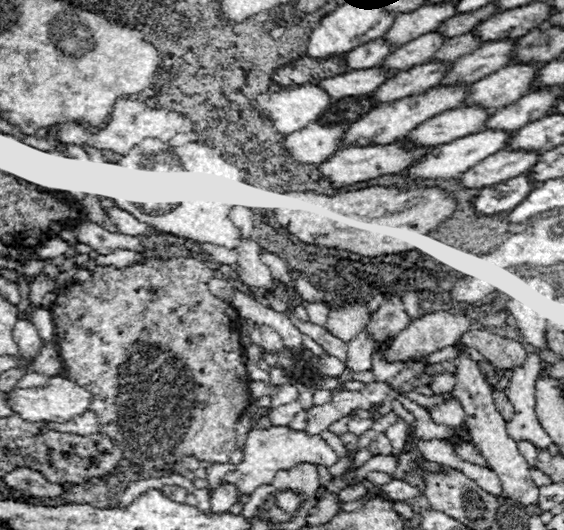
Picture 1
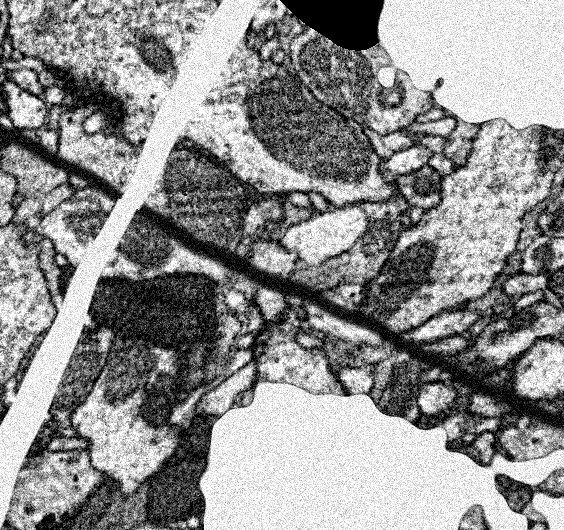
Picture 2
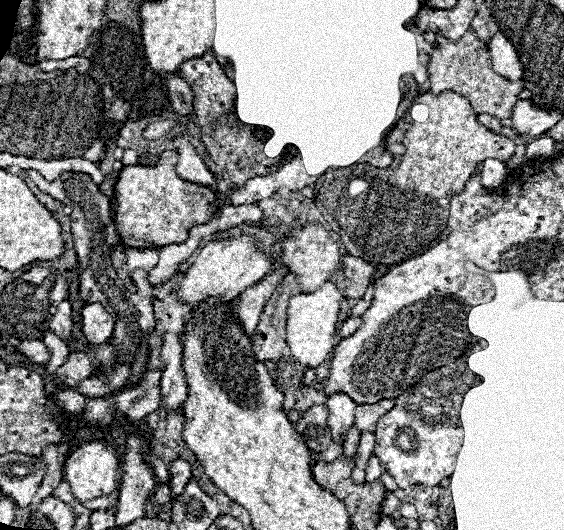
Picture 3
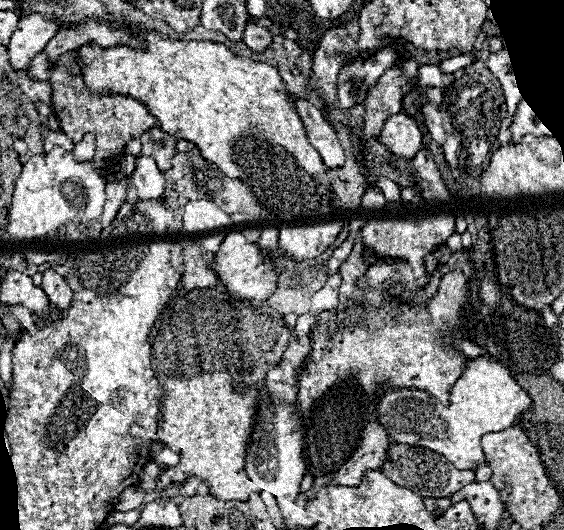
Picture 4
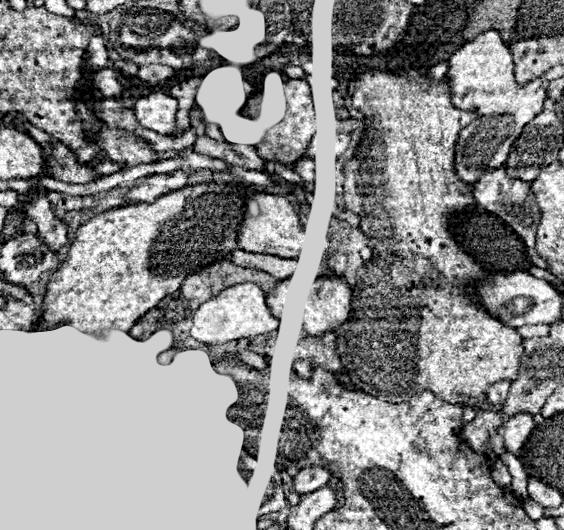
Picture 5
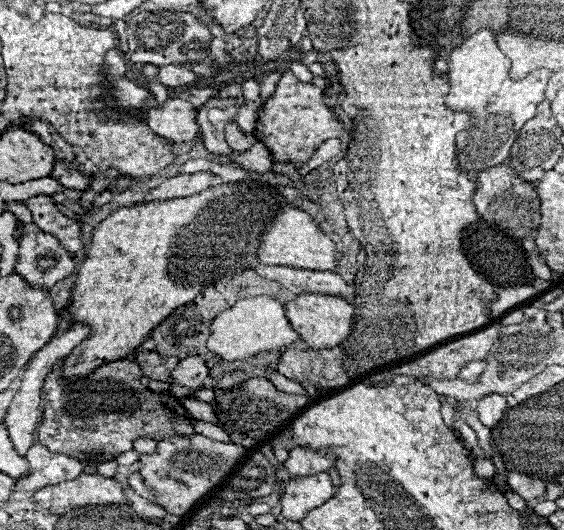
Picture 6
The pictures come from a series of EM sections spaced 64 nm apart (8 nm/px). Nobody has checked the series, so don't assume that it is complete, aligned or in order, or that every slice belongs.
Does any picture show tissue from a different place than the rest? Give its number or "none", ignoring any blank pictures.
1

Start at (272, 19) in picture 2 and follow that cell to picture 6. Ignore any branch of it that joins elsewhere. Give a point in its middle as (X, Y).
(303, 494)

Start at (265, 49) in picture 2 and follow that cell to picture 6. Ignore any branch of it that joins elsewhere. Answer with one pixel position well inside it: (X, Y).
(304, 462)

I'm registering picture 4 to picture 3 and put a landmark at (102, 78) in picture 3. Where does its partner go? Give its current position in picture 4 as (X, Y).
(519, 310)

